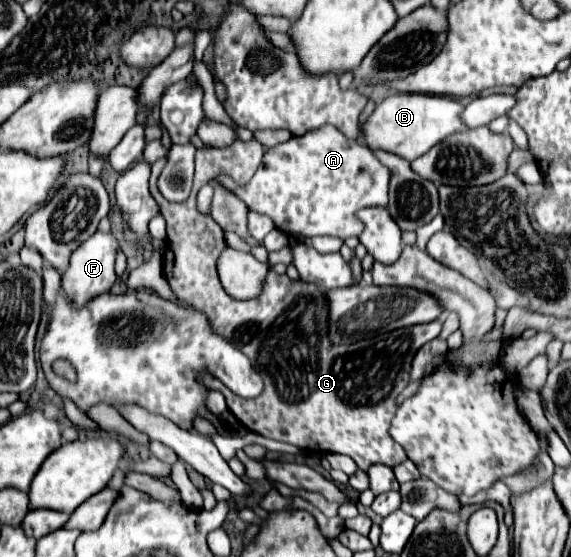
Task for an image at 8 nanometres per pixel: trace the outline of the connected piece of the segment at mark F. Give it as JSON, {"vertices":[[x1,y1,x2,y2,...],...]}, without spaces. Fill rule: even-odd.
{"vertices":[[96,231,86,243,82,243,74,251,74,257,70,257,70,265,68,265,66,273,62,275,62,285,60,285,62,291,66,293,66,297,70,299,72,309,82,309,82,305,86,305,86,301,90,301,90,297,98,297,98,295,110,291,110,287,116,281,116,273,114,273,116,247,118,247,118,241,112,233]]}

